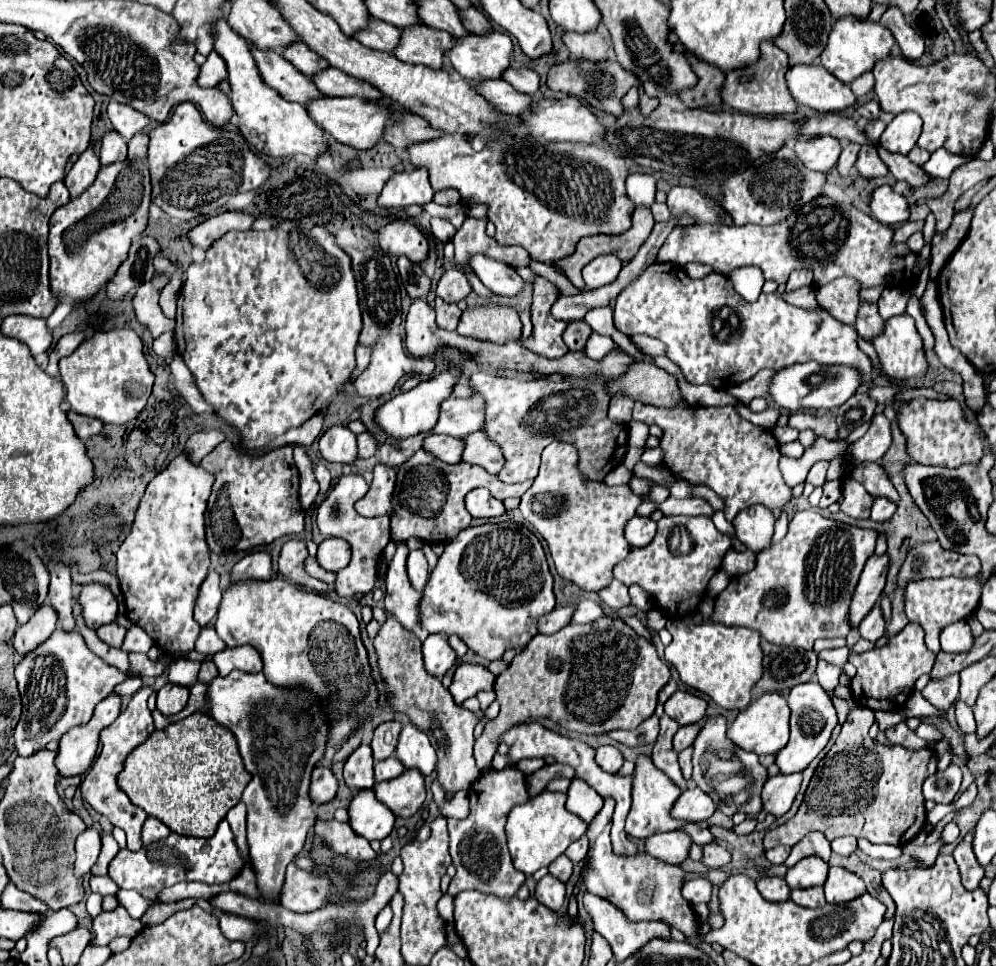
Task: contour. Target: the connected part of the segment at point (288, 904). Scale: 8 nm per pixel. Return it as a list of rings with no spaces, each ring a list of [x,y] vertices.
[[[291,862],[287,866],[283,894],[279,904],[293,912],[311,912],[329,904],[331,880],[327,876],[317,876],[309,870],[301,870]]]

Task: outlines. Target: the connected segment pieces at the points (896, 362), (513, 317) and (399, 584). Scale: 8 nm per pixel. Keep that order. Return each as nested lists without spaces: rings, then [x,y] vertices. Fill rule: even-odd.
[[[909,314],[887,320],[883,334],[871,344],[875,346],[881,368],[887,376],[897,380],[925,376],[927,358],[923,342],[915,330],[915,320]]]
[[[507,306],[467,308],[459,320],[457,332],[475,340],[507,344],[521,338],[521,320],[519,314]]]
[[[397,542],[397,552],[391,560],[391,566],[387,570],[387,580],[385,580],[387,584],[385,610],[393,614],[403,628],[415,630],[419,626],[419,604],[423,594],[411,588],[411,582],[405,572],[407,554],[409,550],[405,542]]]

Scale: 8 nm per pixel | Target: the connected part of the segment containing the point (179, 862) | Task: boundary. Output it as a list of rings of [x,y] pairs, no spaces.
[[[223,820],[217,832],[211,838],[191,838],[177,832],[171,832],[167,838],[143,846],[139,852],[119,850],[119,854],[109,864],[109,878],[119,888],[133,888],[145,898],[157,898],[159,892],[177,882],[203,882],[203,884],[221,884],[229,882],[243,868],[237,846],[233,842],[233,832]]]

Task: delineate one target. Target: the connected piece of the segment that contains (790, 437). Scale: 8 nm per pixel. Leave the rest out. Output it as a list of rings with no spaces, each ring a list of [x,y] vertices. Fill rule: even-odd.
[[[777,426],[777,428],[773,430],[773,436],[775,436],[775,440],[777,440],[779,444],[797,440],[797,434],[799,434],[799,432],[797,432],[795,428],[789,428],[789,426],[787,426],[787,428],[779,428],[779,426]]]

